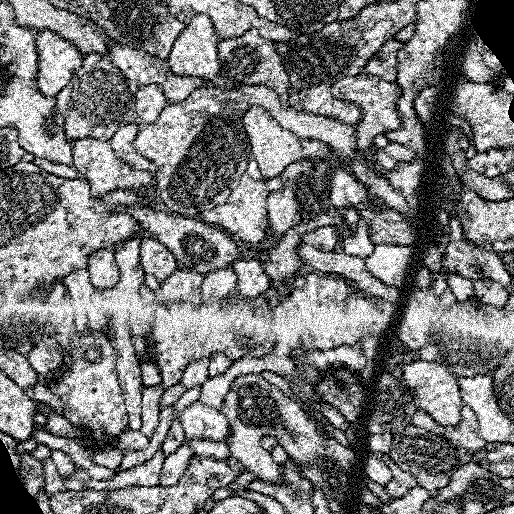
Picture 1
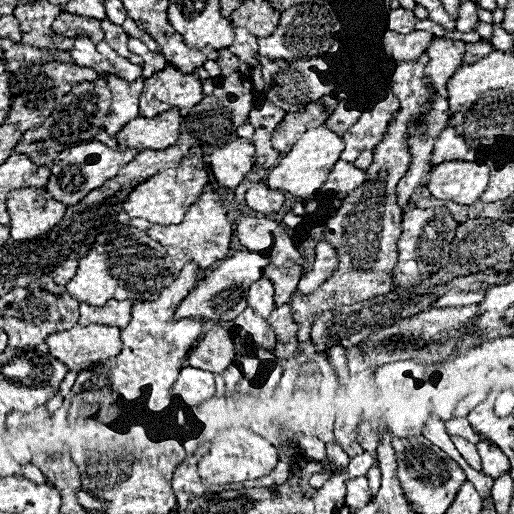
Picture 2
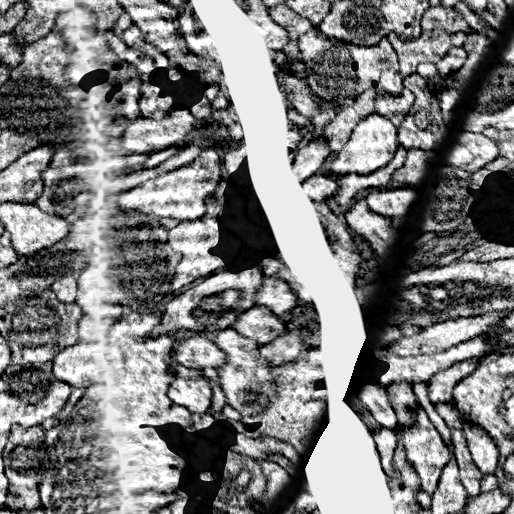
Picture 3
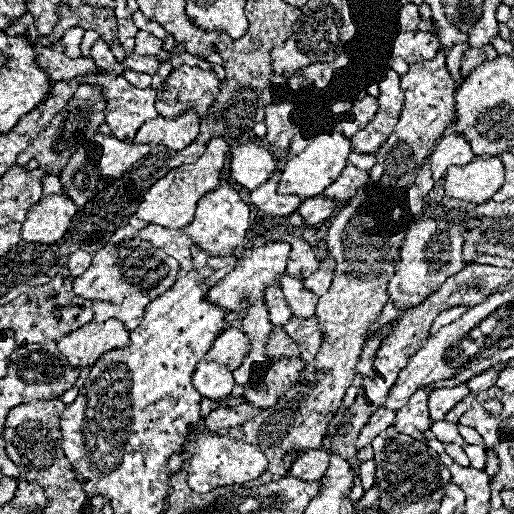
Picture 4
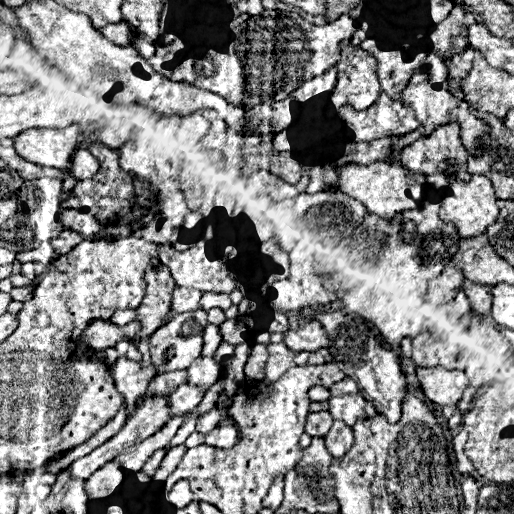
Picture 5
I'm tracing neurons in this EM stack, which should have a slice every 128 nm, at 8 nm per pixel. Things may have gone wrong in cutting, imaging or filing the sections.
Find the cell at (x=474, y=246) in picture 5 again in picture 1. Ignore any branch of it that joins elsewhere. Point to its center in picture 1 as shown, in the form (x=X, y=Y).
(x=31, y=11)

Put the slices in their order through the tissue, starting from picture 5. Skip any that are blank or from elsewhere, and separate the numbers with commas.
5, 1, 3, 2, 4

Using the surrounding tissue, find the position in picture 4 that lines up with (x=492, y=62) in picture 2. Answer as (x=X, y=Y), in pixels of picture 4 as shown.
(x=503, y=60)

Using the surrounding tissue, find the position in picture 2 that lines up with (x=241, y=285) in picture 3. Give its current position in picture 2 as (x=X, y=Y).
(x=236, y=277)

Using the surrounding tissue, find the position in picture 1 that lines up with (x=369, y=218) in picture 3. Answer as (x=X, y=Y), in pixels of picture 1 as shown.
(x=325, y=291)

